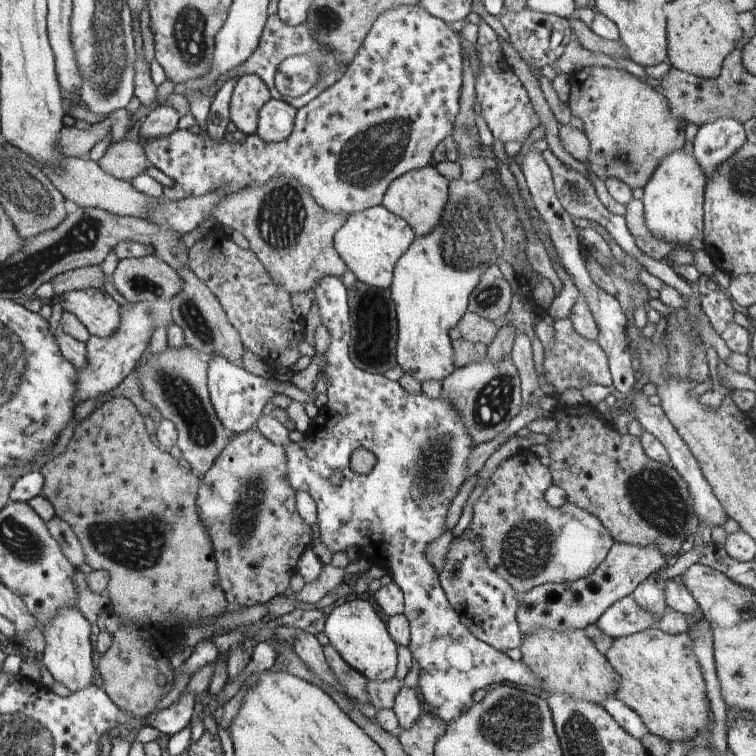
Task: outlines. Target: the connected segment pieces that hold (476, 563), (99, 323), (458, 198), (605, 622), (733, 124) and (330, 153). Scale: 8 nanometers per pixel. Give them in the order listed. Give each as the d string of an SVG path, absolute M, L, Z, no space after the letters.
M454 540L446 554L440 576L442 588L446 590L450 604L461 614L466 628L474 633L478 640L483 640L503 652L521 647L522 631L517 619L520 594L514 592L514 588L494 572L486 562L482 550L472 540Z
M87 288L68 291L55 297L62 308L77 316L98 338L108 338L121 324L121 306L103 289Z
M462 178L451 181L446 220L434 232L415 238L406 254L398 259L389 289L398 312L396 364L418 382L442 382L452 374L454 362L448 330L466 314L470 294L486 269L502 264L502 257L507 258L506 236L494 210L499 208L494 206L494 198L484 184Z
M628 595L610 606L595 623L606 636L615 640L642 632L657 625L658 621L636 604L633 595Z
M718 118L700 126L693 142L692 152L702 168L706 180L747 141L743 123L733 118Z
M420 3L418 5L414 4L414 6L412 4L410 6L398 6L398 8L382 12L382 15L374 22L372 30L366 35L365 42L350 62L350 68L346 69L346 74L337 83L334 83L332 87L324 90L320 96L317 96L297 111L293 134L288 139L277 143L266 143L257 133L254 133L253 135L246 135L243 140L234 140L228 135L216 140L212 139L212 136L209 136L206 132L195 134L190 129L177 128L170 136L150 139L141 138L139 142L144 146L144 154L146 154L151 166L155 166L174 180L174 188L172 190L164 190L170 198L203 197L219 188L224 188L224 192L227 195L236 194L236 192L240 192L240 190L244 190L244 188L248 188L252 184L264 184L268 180L273 179L274 176L289 176L294 178L294 180L298 180L318 201L318 204L322 205L322 208L330 212L340 212L340 214L342 212L347 215L356 214L367 208L382 204L386 191L389 190L389 187L399 176L405 175L410 170L418 170L434 163L434 151L440 146L442 140L452 134L453 128L456 126L458 108L461 108L461 102L458 102L458 98L460 98L460 86L464 83L464 77L462 76L464 62L465 58L462 56L460 36L456 32L452 32L446 26L445 21L432 16L426 8L420 6Z

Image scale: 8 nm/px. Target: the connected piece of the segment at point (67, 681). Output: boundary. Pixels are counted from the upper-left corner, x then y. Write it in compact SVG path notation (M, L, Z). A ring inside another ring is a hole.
M62 606L58 610L58 616L54 616L54 620L46 623L44 628L43 637L46 646L43 650L42 662L54 680L66 686L72 694L84 688L90 688L95 660L92 660L92 638L90 638L92 628L90 628L90 622L84 618L84 614L78 607Z

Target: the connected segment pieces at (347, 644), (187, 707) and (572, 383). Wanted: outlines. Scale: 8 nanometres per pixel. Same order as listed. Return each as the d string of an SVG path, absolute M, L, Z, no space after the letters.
M361 598L348 599L338 604L326 619L326 636L340 656L354 670L361 672L367 680L384 682L393 679L397 674L398 657L396 643L388 632L388 626L374 610L372 602Z
M184 691L176 702L154 715L152 726L168 737L189 726L192 715L196 713L194 711L195 697L194 692Z
M570 319L557 320L554 323L554 336L552 348L544 355L544 365L542 366L542 378L554 386L556 394L566 392L568 388L581 390L588 384L600 384L601 386L612 386L613 378L609 370L606 354L601 345L592 340L582 338Z

